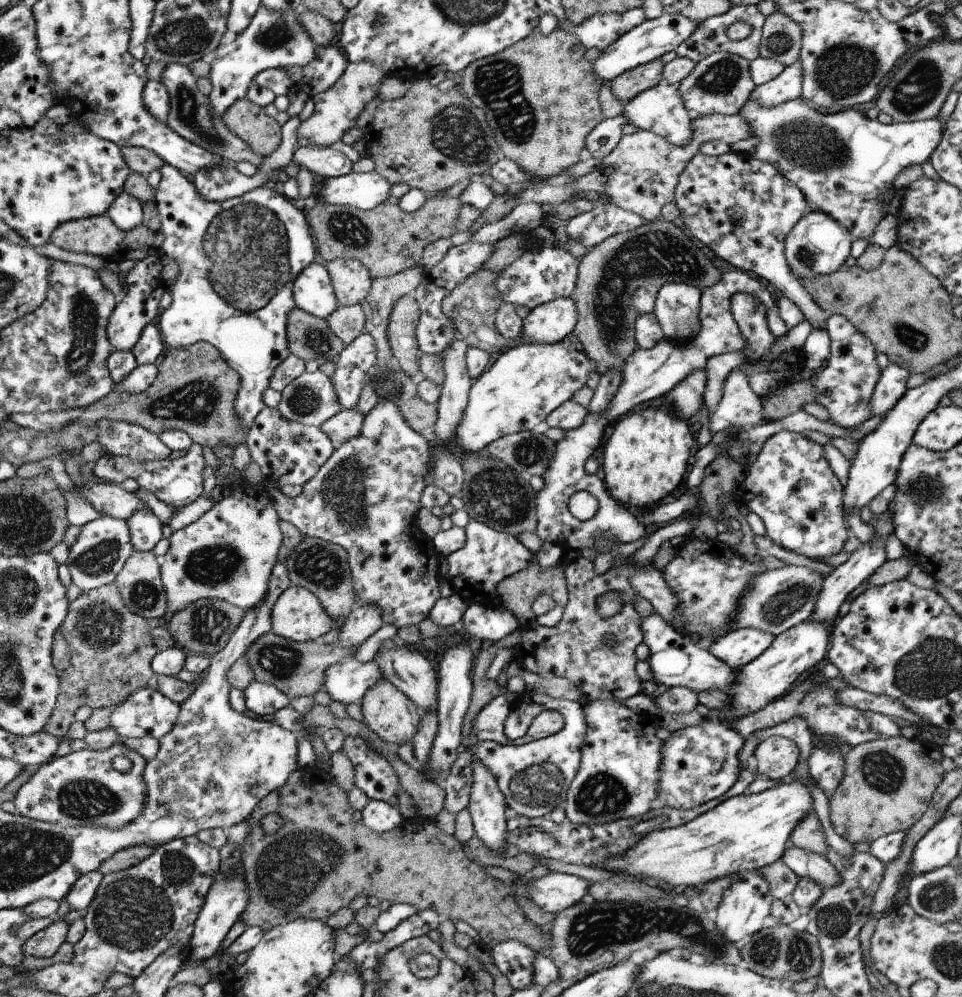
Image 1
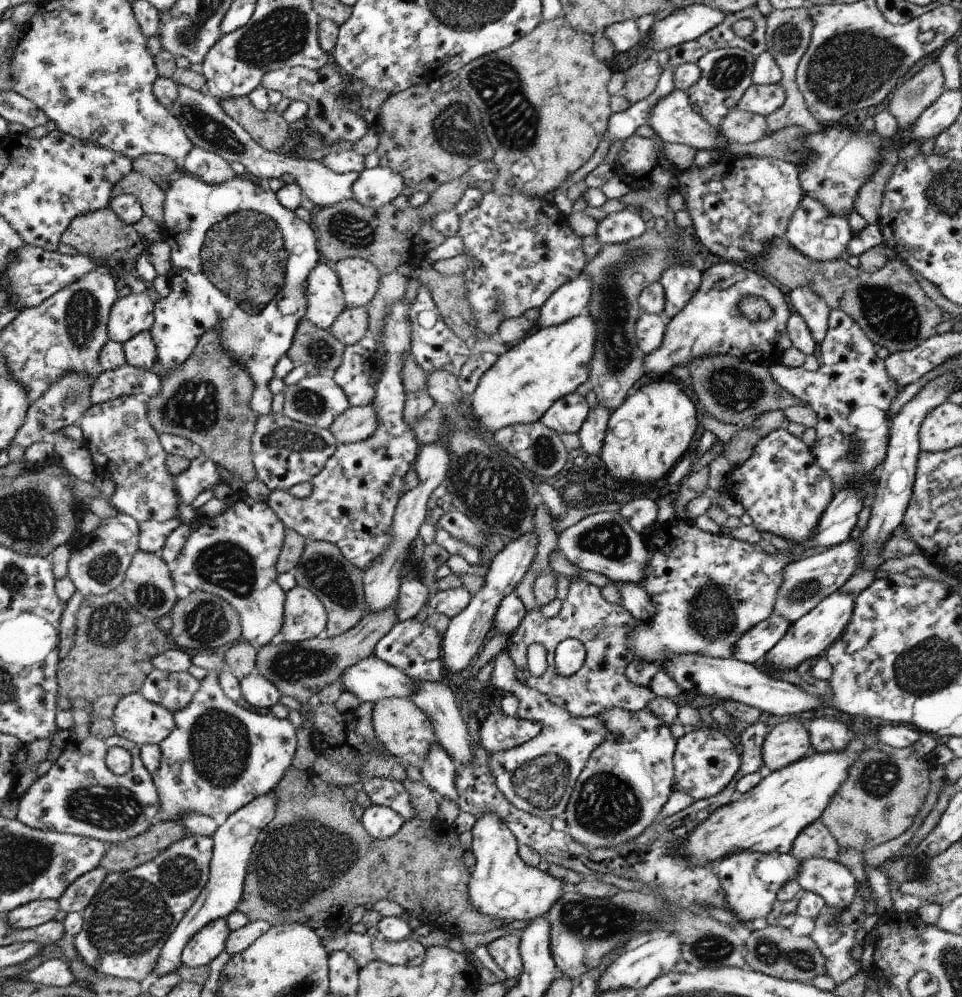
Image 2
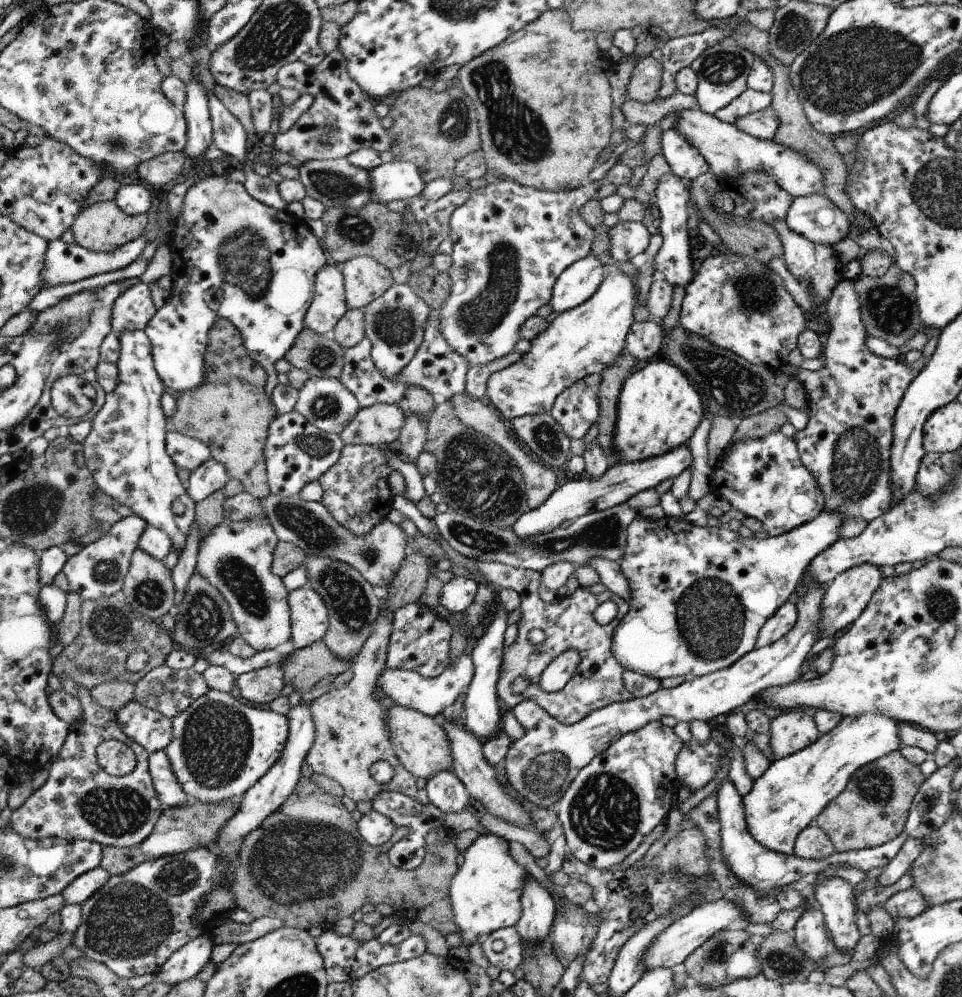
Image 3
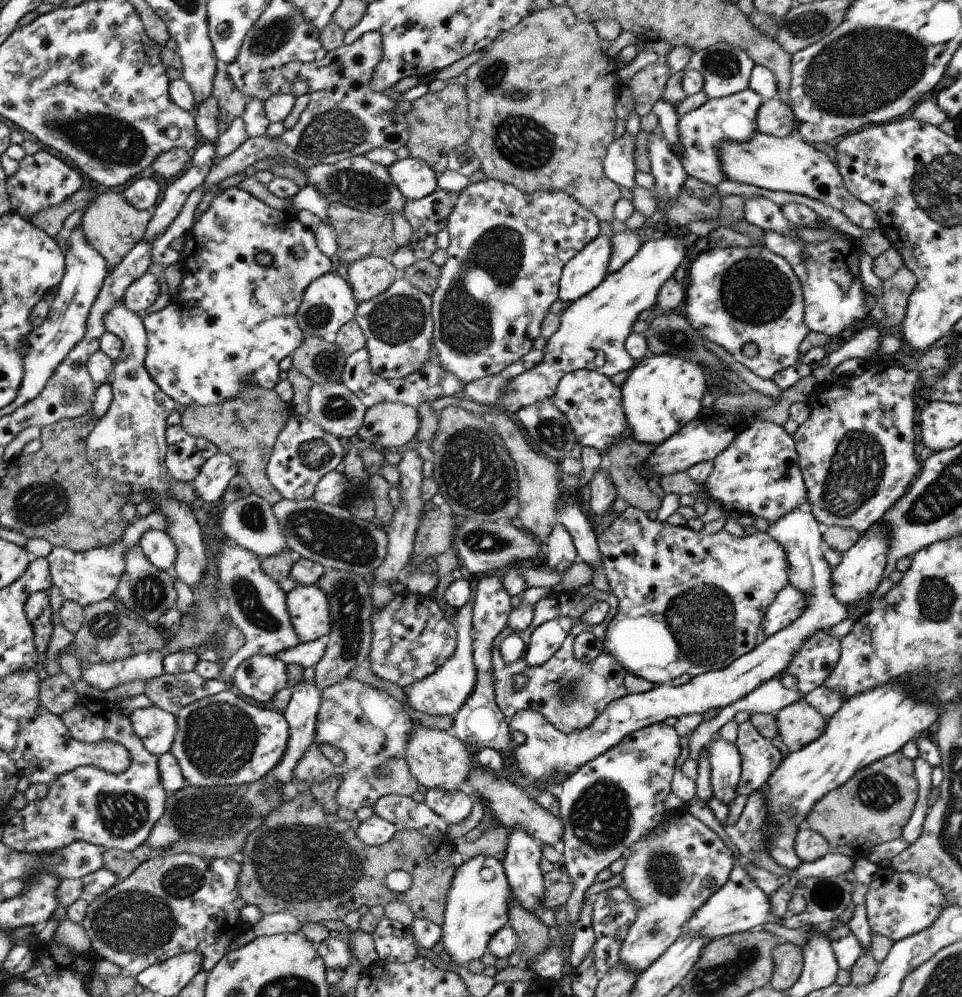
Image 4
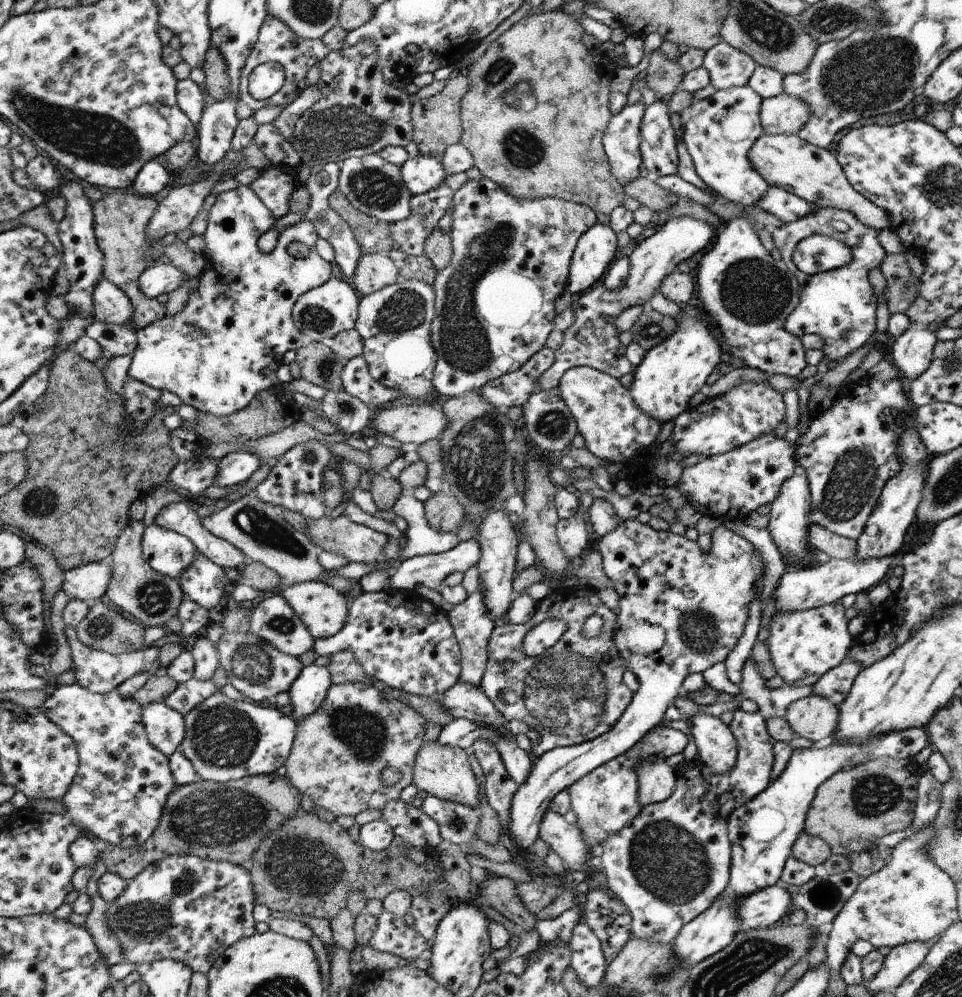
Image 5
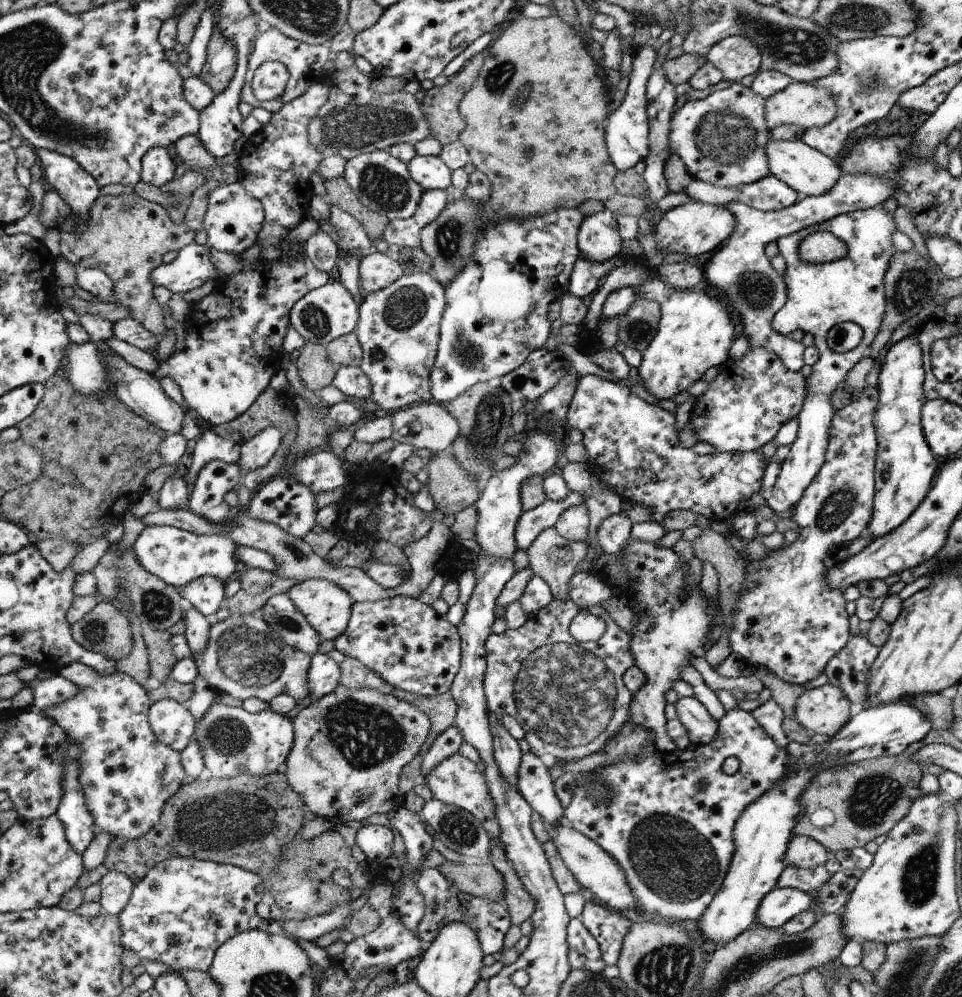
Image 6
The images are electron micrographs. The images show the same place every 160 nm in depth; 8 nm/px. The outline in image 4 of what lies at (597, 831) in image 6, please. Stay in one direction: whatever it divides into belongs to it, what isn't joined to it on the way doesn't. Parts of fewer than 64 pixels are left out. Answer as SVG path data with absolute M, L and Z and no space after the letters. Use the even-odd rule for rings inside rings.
M750 721L739 725L735 745L741 756L737 794L751 795L761 790L784 756L774 747L771 739L762 736ZM687 808L679 809L674 813L668 815L668 817L676 817L675 821L670 822L670 826L666 828L666 833L663 836L659 835L660 826L663 822L654 830L656 834L647 833L642 835L641 839L634 843L630 850L626 853L626 856L630 854L626 867L622 872L623 883L622 886L626 887L628 894L636 901L638 912L636 915L636 920L632 923L632 926L628 929L626 938L622 943L620 952L619 952L619 964L625 965L628 969L635 971L636 973L644 972L653 962L656 962L657 958L660 958L661 954L664 954L665 950L668 950L669 946L672 946L672 943L676 942L676 939L681 935L684 923L689 920L689 918L704 904L708 898L712 896L717 890L720 890L721 886L724 886L725 882L728 882L730 871L734 866L734 857L731 853L731 850L726 847L726 844L714 833L708 826L704 825L700 820L696 819L692 814L690 814Z

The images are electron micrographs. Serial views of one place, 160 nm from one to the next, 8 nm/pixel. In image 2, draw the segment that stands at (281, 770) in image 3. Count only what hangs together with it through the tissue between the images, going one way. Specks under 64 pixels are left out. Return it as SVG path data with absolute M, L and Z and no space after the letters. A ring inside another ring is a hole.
M273 790L255 798L242 809L232 813L213 834L214 856L210 864L210 880L206 888L199 894L198 900L192 905L190 912L179 922L171 938L163 946L162 954L158 958L158 964L152 969L152 978L159 979L161 976L176 971L183 962L181 954L188 944L188 941L207 923L220 917L226 917L234 912L237 904L243 900L243 884L248 872L249 858L254 845L258 840L258 835L270 824L274 818L277 797L273 795Z

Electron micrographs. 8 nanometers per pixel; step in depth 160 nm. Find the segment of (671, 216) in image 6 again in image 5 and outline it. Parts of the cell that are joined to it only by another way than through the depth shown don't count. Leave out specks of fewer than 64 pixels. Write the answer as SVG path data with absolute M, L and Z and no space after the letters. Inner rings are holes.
M664 216L657 229L648 233L644 240L637 242L629 256L631 265L627 279L619 289L610 290L601 285L576 297L573 307L575 316L573 325L563 332L563 342L554 351L555 359L552 366L538 377L538 390L547 391L558 388L563 374L572 367L592 367L611 374L617 379L628 372L632 373L634 366L631 359L624 356L624 346L618 340L620 332L614 326L616 316L622 314L626 308L637 304L648 307L650 298L656 292L660 292L662 281L676 270L680 262L700 252L718 230L720 227L700 219L690 217L672 219Z

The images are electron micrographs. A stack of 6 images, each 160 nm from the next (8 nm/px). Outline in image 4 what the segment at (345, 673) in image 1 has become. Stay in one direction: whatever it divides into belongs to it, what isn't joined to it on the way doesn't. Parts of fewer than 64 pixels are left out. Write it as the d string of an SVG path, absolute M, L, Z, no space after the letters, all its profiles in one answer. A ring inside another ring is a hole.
M470 601L458 610L454 625L458 628L458 646L455 654L436 673L432 673L423 680L406 685L403 690L407 698L407 707L417 714L430 714L432 716L455 716L472 694L477 674L473 659L473 636L471 634L471 620L473 617L473 602Z

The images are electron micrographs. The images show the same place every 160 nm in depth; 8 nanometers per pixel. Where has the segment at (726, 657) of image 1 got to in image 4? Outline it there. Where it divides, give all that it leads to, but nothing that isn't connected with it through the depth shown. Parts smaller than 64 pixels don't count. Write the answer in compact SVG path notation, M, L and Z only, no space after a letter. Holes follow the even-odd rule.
M790 584L785 586L767 608L761 622L764 634L768 637L792 624L804 612L806 599L796 587Z

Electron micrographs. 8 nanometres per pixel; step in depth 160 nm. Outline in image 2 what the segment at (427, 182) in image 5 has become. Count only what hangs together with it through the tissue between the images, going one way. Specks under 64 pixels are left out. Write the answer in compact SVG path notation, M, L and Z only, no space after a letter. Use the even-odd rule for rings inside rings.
M388 167L364 169L354 184L354 198L364 206L380 208L402 194L406 178Z

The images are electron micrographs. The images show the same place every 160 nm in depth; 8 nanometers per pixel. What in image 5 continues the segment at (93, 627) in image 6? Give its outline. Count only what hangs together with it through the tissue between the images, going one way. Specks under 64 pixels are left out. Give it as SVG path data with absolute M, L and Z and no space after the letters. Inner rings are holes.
M102 600L91 604L86 618L75 626L75 631L82 644L113 655L145 648L146 628L110 610L108 603Z

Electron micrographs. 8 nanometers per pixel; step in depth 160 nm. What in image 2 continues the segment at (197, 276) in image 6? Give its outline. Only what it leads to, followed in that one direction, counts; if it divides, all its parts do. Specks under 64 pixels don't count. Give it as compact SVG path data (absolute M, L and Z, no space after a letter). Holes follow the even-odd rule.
M151 288L141 294L120 298L116 301L111 312L111 321L108 322L109 340L124 344L137 334L150 331L155 324L158 304L158 295Z

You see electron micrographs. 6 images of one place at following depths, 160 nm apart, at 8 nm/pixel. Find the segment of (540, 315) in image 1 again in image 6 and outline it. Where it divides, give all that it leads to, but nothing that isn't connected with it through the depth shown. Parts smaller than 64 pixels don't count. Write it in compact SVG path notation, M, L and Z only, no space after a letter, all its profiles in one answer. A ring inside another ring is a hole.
M603 210L588 216L579 231L579 251L592 262L607 262L621 255L623 240L620 237L617 215Z

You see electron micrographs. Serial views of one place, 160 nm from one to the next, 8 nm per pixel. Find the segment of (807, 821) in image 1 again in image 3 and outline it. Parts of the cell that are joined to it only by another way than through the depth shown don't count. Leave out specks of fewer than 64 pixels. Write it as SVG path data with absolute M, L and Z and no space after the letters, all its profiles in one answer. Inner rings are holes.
M815 822L800 832L796 838L794 855L804 859L824 859L834 855L835 847L830 838Z

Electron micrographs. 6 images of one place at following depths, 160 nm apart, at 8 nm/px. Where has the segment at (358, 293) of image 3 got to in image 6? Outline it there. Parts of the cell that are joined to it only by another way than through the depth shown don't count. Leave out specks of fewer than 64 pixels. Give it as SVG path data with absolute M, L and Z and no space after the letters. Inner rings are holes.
M375 250L361 258L359 276L363 293L375 293L403 277L403 266L396 261L394 255Z

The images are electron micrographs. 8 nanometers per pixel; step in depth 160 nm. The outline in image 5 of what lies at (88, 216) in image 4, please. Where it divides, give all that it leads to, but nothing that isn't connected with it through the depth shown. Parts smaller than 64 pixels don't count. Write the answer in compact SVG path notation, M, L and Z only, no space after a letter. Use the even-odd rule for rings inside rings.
M109 191L104 196L92 202L95 237L98 239L100 250L103 251L103 277L115 283L128 295L131 303L135 306L135 322L137 329L151 325L166 315L167 307L158 302L157 298L148 298L138 284L140 276L148 270L162 254L170 258L170 262L186 274L195 274L203 266L201 256L192 252L186 243L175 240L169 246L162 248L160 241L150 243L147 238L147 226L158 212L159 203L153 197L127 194L126 191Z

